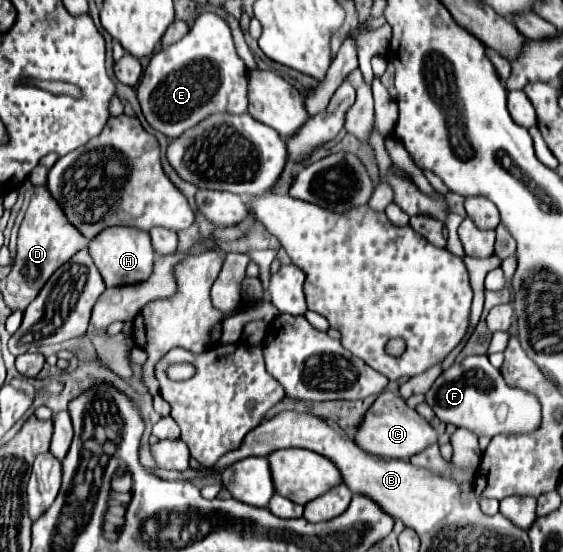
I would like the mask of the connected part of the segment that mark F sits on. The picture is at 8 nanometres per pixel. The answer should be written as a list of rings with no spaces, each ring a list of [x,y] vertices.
[[[467,356],[461,362],[449,366],[427,390],[425,402],[433,408],[437,418],[445,424],[455,424],[473,430],[477,436],[497,436],[497,434],[515,434],[531,432],[539,426],[541,406],[533,394],[527,394],[517,388],[517,406],[513,400],[513,388],[503,382],[503,376],[497,368],[491,366],[487,356]]]

